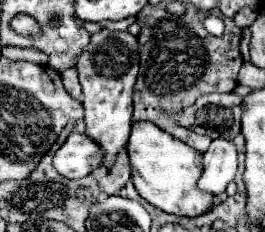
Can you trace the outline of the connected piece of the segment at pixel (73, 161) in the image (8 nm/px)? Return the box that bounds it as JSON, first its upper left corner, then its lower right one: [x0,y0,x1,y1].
[52,132,102,178]

